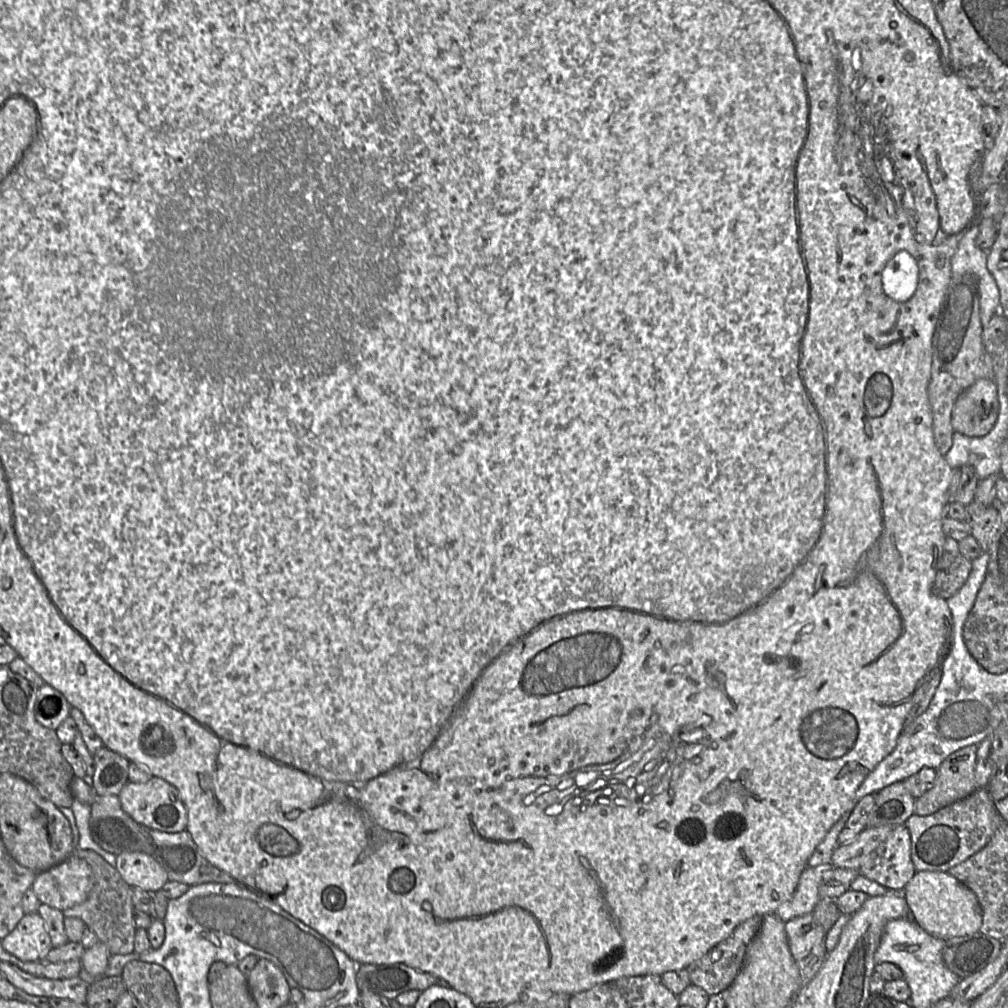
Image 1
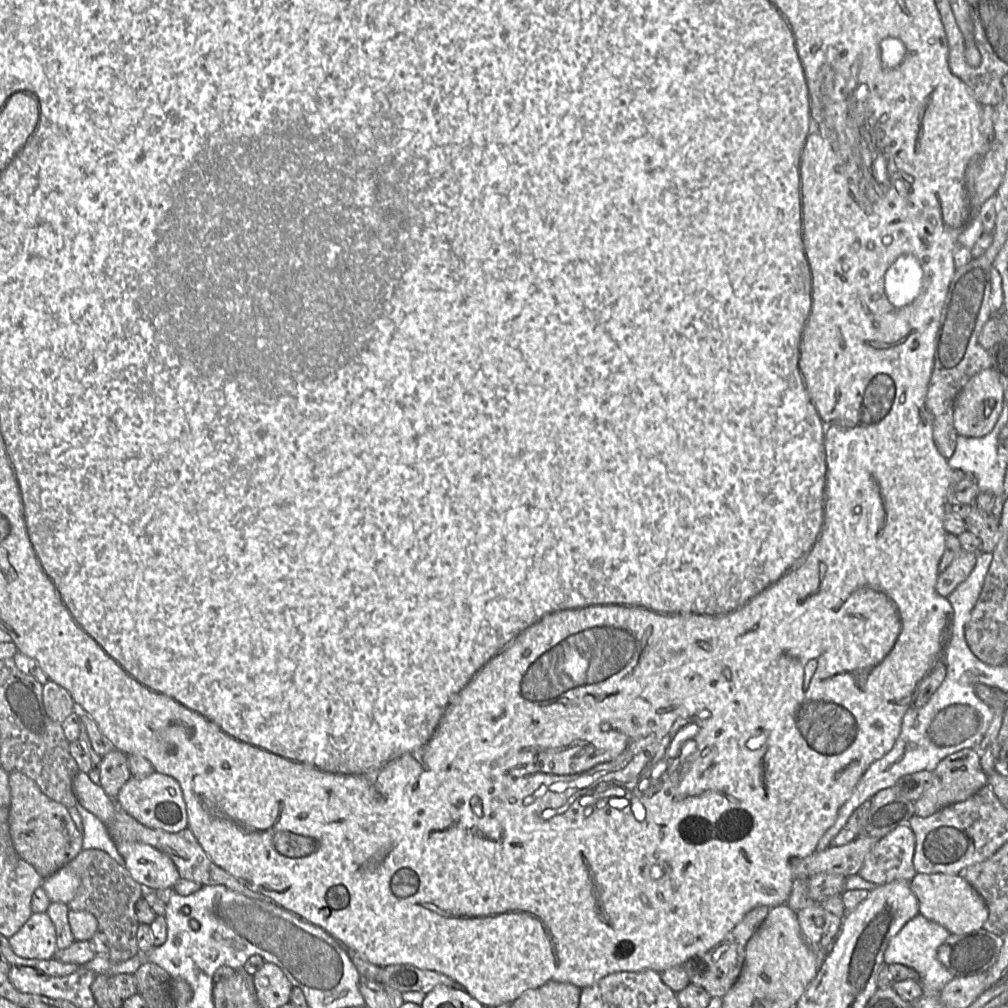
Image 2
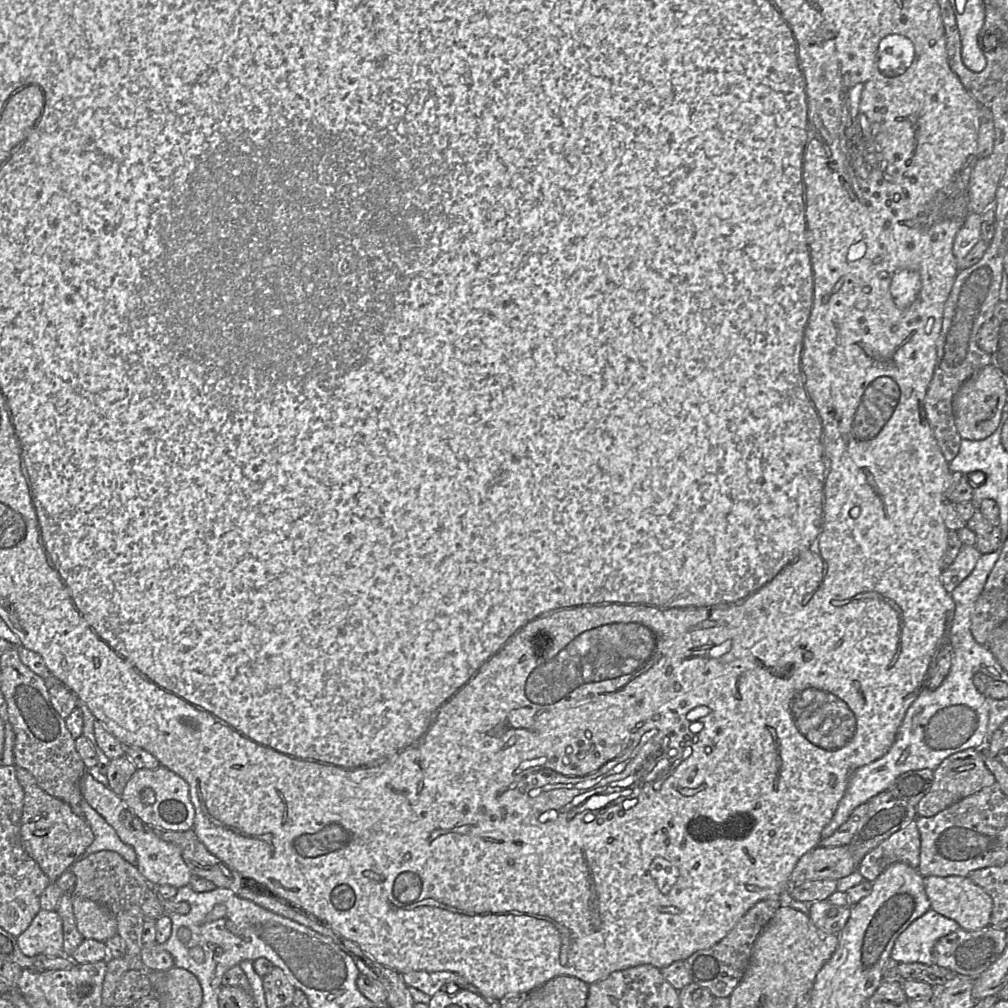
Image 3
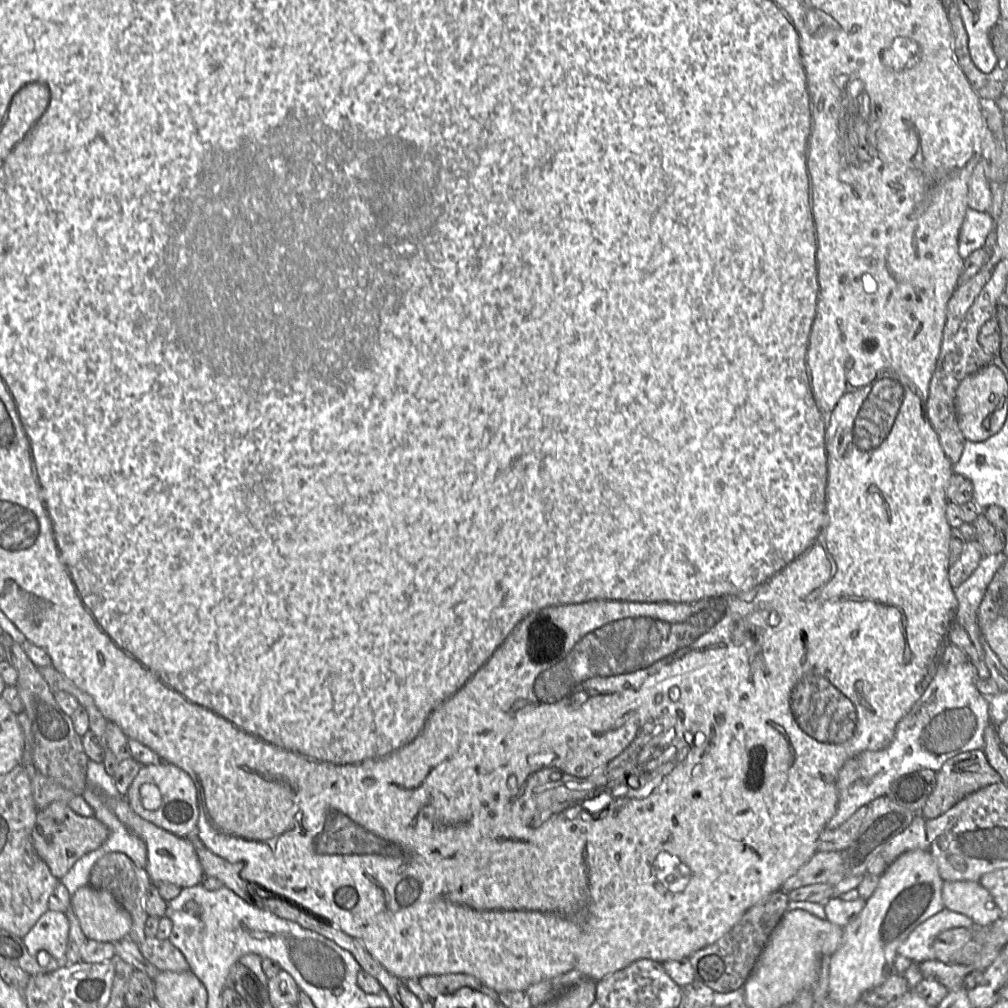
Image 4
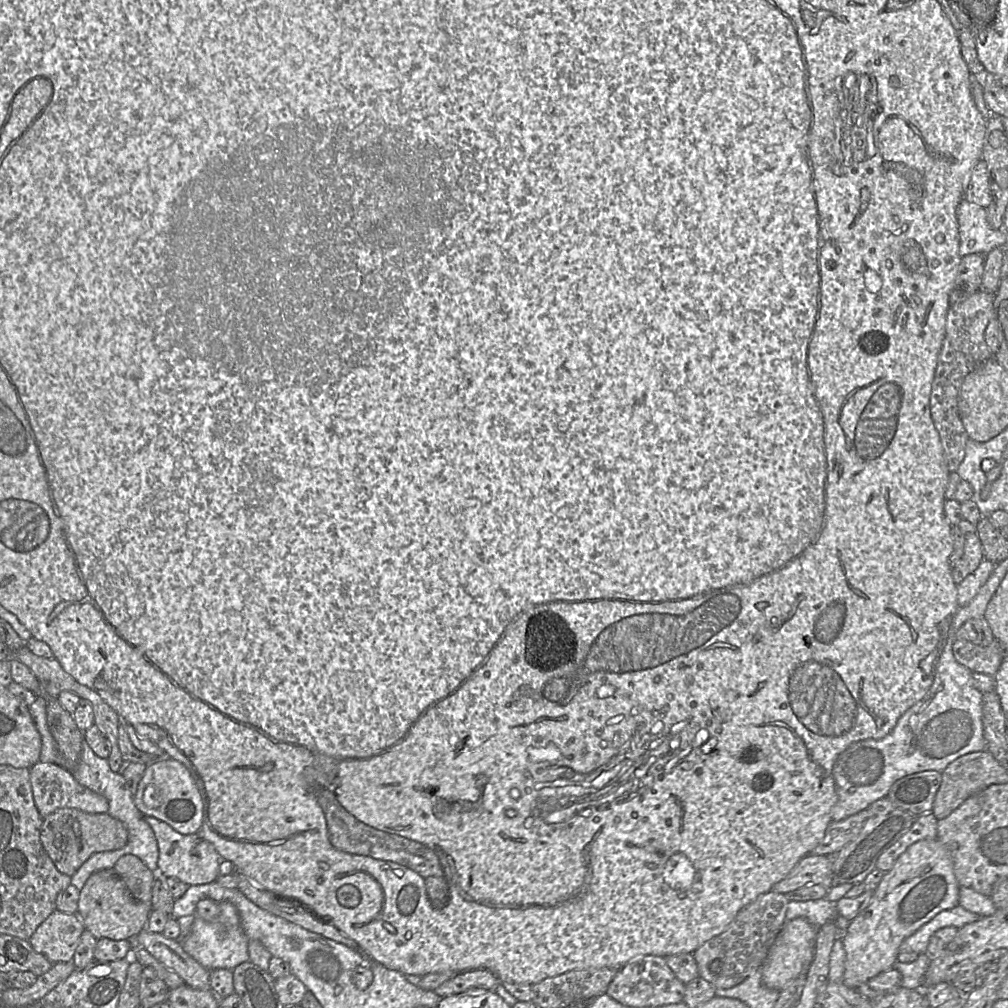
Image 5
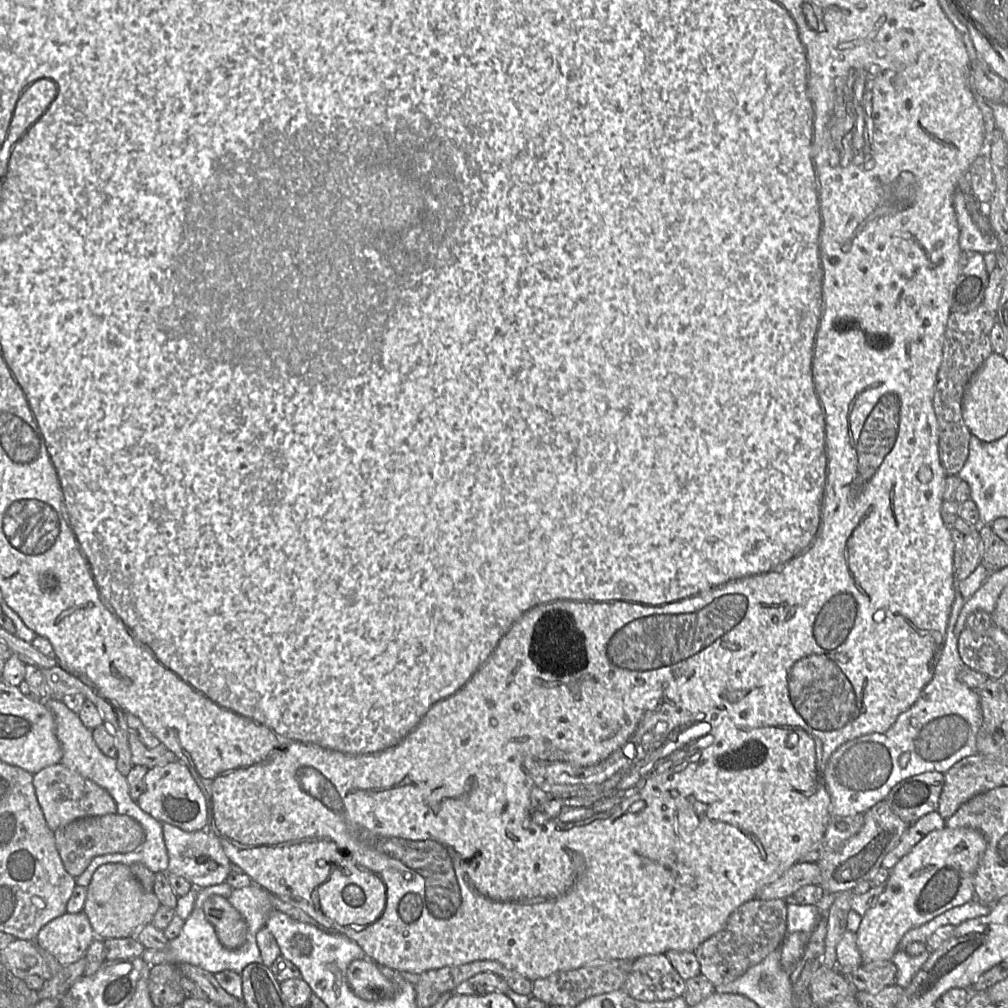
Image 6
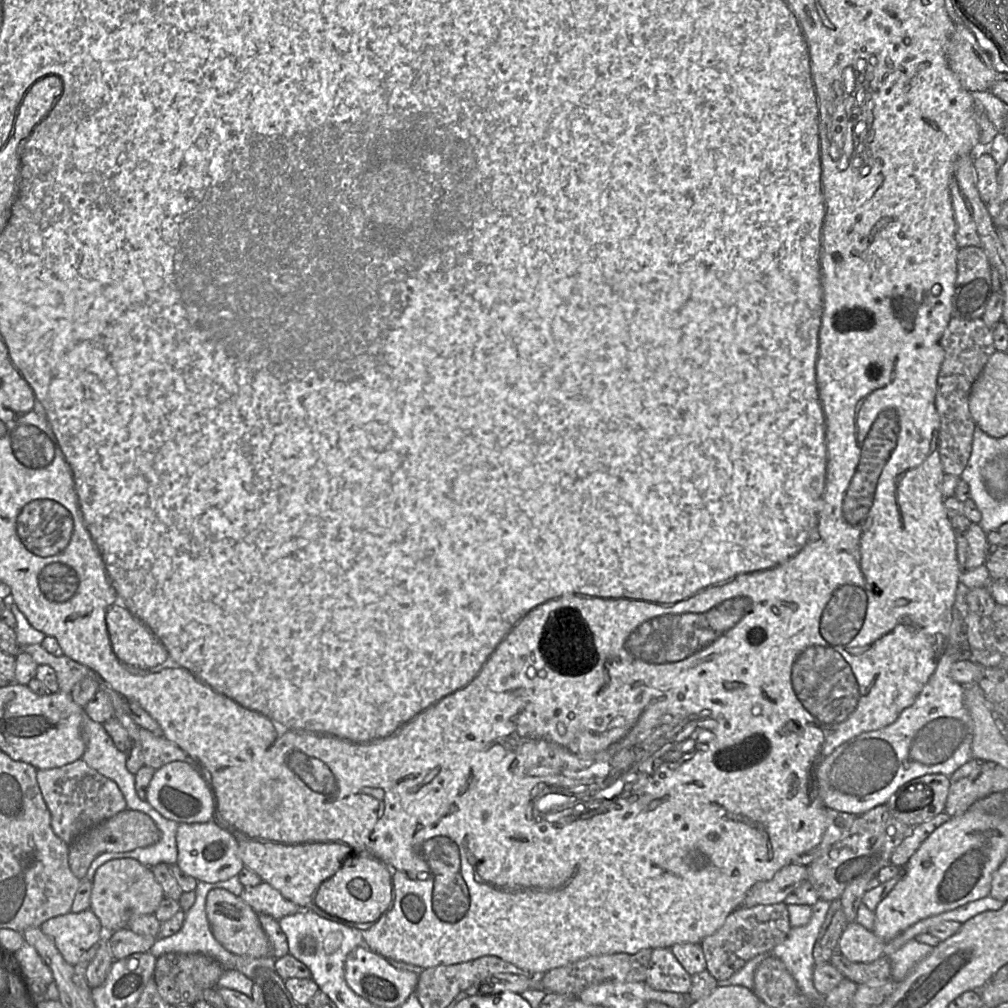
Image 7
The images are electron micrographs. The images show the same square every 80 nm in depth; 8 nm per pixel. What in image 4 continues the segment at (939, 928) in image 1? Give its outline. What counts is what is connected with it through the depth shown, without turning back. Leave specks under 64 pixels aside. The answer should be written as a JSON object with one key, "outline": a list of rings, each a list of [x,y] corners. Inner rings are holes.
{"outline":[[[944,881],[942,899],[946,909],[968,916],[974,927],[987,927],[1000,918],[992,895],[979,882]]]}

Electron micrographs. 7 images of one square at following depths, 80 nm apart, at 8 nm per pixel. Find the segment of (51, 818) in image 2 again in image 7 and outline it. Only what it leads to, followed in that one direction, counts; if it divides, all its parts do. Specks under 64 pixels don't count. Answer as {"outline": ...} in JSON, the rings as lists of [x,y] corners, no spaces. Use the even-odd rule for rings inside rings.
{"outline":[[[124,810],[106,821],[79,834],[68,845],[69,867],[78,879],[83,880],[93,860],[106,852],[128,852],[156,844],[160,830],[147,814],[136,810]]]}

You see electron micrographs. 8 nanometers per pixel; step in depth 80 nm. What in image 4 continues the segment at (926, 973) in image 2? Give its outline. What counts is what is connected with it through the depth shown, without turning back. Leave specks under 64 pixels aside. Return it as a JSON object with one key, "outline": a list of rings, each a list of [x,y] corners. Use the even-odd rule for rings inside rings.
{"outline":[[[944,908],[918,925],[899,945],[897,954],[915,963],[935,960],[933,942],[943,931],[952,928],[973,928],[974,923],[968,916]]]}

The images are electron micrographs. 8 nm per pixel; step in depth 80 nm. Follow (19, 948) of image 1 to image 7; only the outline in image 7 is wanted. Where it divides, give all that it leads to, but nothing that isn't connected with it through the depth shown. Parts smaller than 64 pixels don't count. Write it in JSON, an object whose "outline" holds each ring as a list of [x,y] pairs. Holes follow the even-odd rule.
{"outline":[[[90,909],[50,918],[40,929],[54,941],[65,961],[73,966],[105,936],[99,918]]]}

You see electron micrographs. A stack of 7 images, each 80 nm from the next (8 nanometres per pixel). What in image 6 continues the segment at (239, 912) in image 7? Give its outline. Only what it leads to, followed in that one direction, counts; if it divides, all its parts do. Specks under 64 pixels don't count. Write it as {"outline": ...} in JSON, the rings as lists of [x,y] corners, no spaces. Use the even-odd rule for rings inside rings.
{"outline":[[[220,895],[209,896],[203,903],[203,912],[225,948],[234,950],[246,942],[246,921],[227,898]]]}

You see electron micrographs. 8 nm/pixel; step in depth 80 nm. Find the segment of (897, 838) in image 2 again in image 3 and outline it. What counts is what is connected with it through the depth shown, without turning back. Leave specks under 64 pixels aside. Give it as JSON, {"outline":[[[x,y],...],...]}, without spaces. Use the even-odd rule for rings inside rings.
{"outline":[[[912,820],[869,851],[857,871],[865,880],[874,882],[888,866],[896,862],[903,862],[917,869],[920,847],[920,833],[915,820]]]}

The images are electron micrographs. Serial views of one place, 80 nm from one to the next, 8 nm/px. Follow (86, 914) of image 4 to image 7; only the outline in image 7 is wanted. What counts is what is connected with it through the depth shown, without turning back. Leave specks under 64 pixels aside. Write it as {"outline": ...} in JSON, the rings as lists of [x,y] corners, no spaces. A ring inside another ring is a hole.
{"outline":[[[118,858],[101,865],[92,880],[90,910],[99,918],[105,934],[127,927],[133,913],[154,914],[164,899],[162,886],[154,877],[152,868],[133,858]]]}

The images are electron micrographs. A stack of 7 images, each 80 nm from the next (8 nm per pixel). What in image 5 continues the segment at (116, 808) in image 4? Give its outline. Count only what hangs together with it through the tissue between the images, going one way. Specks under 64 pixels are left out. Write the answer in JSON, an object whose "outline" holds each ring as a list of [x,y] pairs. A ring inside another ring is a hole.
{"outline":[[[146,815],[144,819],[152,828],[157,840],[159,850],[157,874],[163,877],[175,877],[189,886],[216,881],[223,859],[211,843],[202,838],[199,833],[181,834],[156,818]]]}

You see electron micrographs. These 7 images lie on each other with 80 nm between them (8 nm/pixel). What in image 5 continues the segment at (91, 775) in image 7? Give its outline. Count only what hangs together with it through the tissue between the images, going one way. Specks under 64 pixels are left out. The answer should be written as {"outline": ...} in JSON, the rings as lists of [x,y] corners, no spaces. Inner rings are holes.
{"outline":[[[38,762],[31,767],[30,784],[35,806],[42,818],[61,808],[72,808],[88,814],[104,814],[109,808],[105,797],[82,786],[70,771],[54,763]]]}

